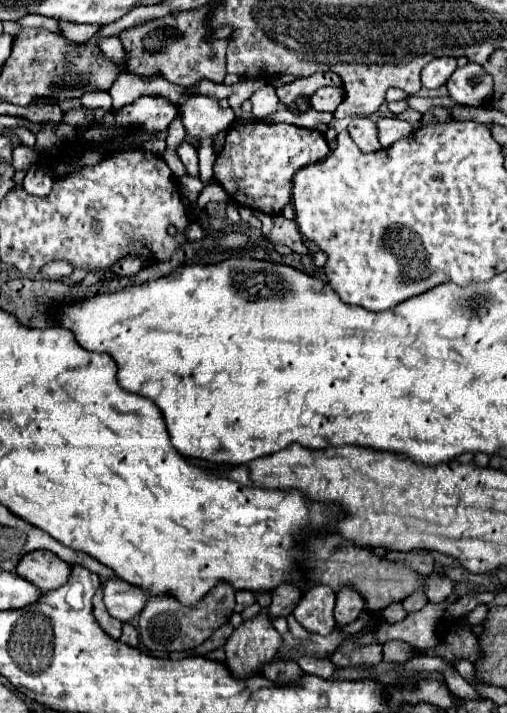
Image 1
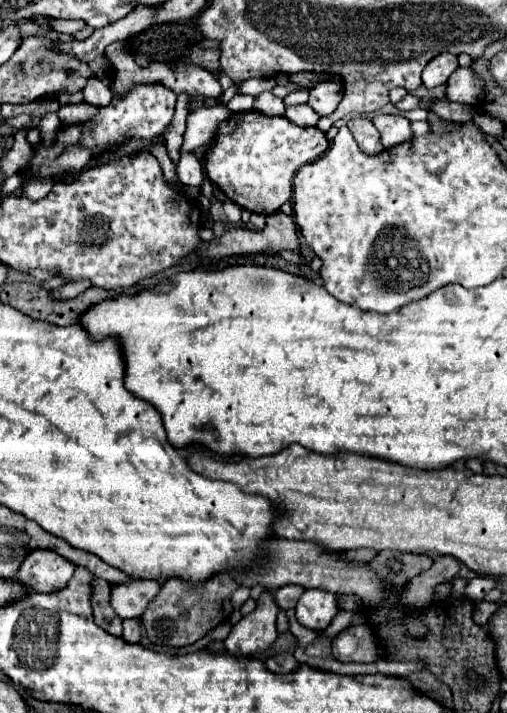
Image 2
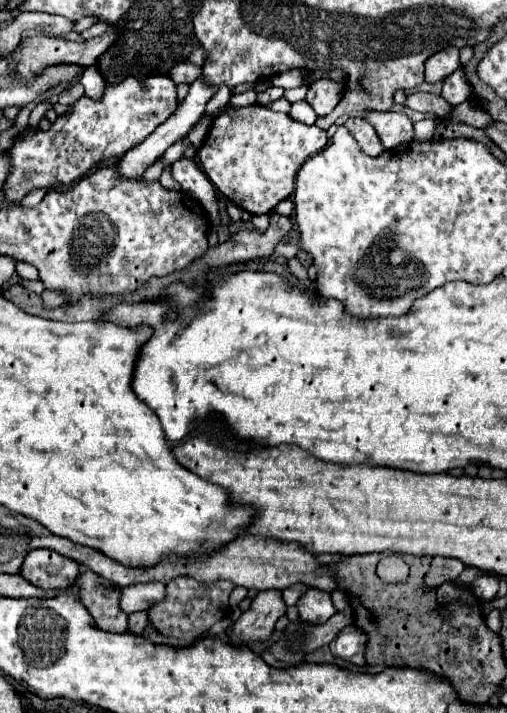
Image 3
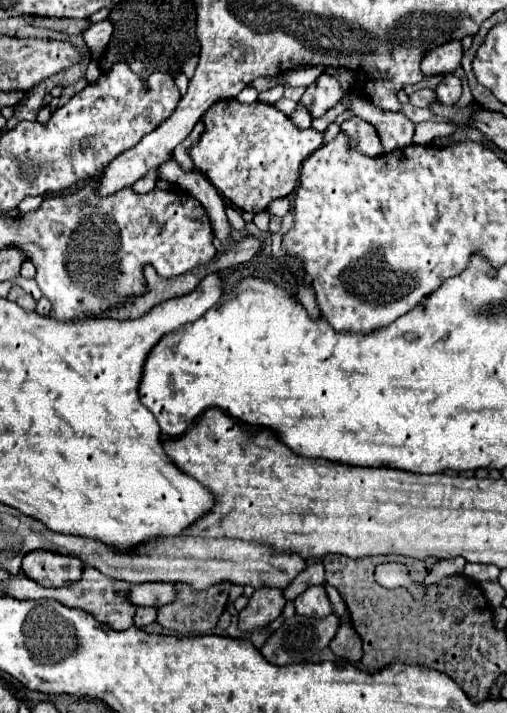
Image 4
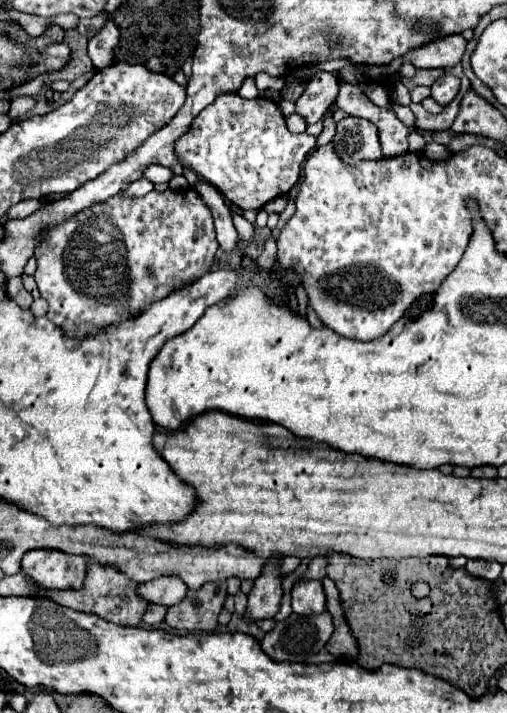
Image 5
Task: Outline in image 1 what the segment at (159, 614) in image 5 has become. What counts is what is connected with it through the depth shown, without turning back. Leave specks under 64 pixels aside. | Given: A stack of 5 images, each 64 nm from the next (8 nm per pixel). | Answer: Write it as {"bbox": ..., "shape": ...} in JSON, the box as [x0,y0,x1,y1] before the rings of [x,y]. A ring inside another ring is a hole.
{"bbox":[120,622,138,646],"shape":[[[126,622],[124,628],[122,628],[120,640],[122,640],[124,644],[128,644],[128,646],[138,646],[138,630],[136,630],[132,624]]]}

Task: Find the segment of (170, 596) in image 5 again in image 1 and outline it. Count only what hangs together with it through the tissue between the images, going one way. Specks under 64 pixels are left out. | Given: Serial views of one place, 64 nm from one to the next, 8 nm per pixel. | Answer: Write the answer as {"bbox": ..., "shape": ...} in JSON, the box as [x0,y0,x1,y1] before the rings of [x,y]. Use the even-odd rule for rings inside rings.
{"bbox":[104,578,150,622],"shape":[[[120,578],[104,582],[104,604],[108,612],[122,622],[128,622],[134,616],[138,616],[148,598],[150,596],[148,592],[144,592],[144,588],[130,586]]]}

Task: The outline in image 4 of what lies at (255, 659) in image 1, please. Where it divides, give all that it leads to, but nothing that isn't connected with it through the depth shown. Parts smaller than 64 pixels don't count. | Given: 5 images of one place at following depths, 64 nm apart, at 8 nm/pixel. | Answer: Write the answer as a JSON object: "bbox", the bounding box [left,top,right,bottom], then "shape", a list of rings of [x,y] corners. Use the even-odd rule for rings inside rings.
{"bbox":[238,588,286,630],"shape":[[[258,588],[254,590],[248,606],[238,616],[240,630],[264,628],[276,620],[286,604],[286,598],[280,588]]]}

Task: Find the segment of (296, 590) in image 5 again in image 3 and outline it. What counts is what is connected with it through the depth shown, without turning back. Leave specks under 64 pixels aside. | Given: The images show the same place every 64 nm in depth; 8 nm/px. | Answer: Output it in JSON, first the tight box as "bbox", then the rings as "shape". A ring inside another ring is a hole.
{"bbox":[296,588,336,624],"shape":[[[308,588],[306,594],[300,596],[296,608],[298,608],[302,620],[314,622],[314,624],[326,622],[326,620],[336,612],[334,606],[332,606],[330,592],[316,590],[316,588]]]}

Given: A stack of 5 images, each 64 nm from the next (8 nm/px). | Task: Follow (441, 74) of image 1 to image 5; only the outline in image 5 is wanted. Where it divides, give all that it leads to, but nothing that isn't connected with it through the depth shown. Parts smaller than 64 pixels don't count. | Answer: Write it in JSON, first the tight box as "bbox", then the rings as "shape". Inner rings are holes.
{"bbox":[402,34,466,68],"shape":[[[462,34],[442,36],[440,40],[432,40],[432,44],[412,48],[412,52],[402,56],[402,62],[410,62],[416,68],[448,68],[460,62],[464,50],[466,40]]]}

